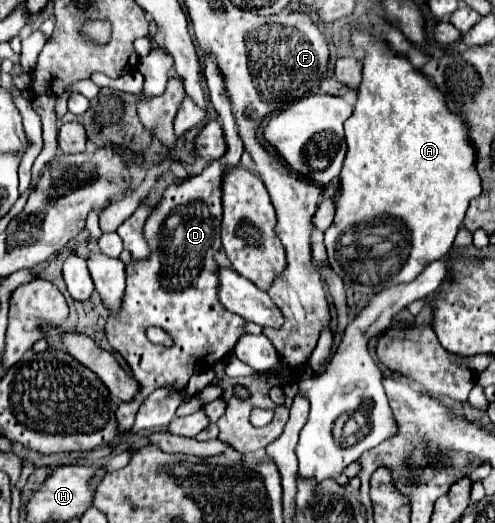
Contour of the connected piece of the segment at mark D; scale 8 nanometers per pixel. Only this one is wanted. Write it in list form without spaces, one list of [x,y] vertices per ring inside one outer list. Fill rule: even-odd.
[[[203,50],[205,54],[205,82],[207,82],[207,90],[209,90],[209,100],[211,106],[215,108],[215,112],[219,114],[219,122],[223,126],[223,138],[227,138],[227,150],[223,154],[223,158],[213,160],[199,176],[187,178],[179,184],[171,184],[163,196],[161,202],[155,206],[155,210],[149,214],[147,222],[145,222],[145,238],[151,250],[151,258],[143,258],[143,262],[129,262],[125,264],[127,270],[127,286],[123,292],[123,302],[121,302],[121,310],[117,314],[111,314],[107,324],[105,324],[105,336],[111,344],[113,350],[117,350],[127,364],[131,366],[131,374],[135,374],[135,378],[141,384],[141,392],[131,400],[131,402],[121,402],[119,410],[117,410],[117,418],[119,418],[119,428],[121,430],[129,430],[135,422],[135,414],[141,406],[141,402],[157,388],[175,388],[179,386],[185,388],[189,378],[193,374],[205,372],[217,362],[221,362],[227,354],[233,352],[235,342],[245,334],[245,318],[239,318],[237,314],[231,314],[227,308],[223,308],[223,304],[219,302],[219,264],[215,260],[215,254],[221,250],[221,180],[223,180],[223,170],[231,168],[231,166],[239,166],[241,154],[243,154],[243,140],[239,138],[237,132],[237,124],[235,124],[235,116],[231,112],[231,102],[227,98],[227,90],[225,90],[225,82],[223,82],[223,74],[219,74],[219,70],[215,68],[215,58],[211,52]],[[149,326],[161,326],[165,328],[171,336],[173,336],[173,346],[165,348],[165,346],[157,346],[151,344],[149,338],[145,336],[145,330]]]

